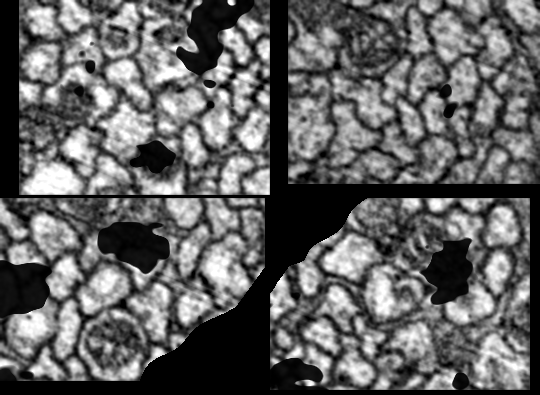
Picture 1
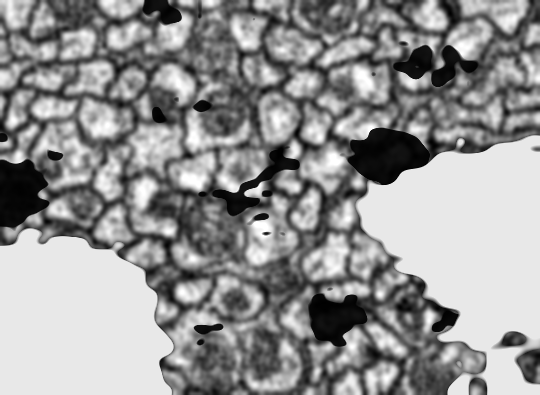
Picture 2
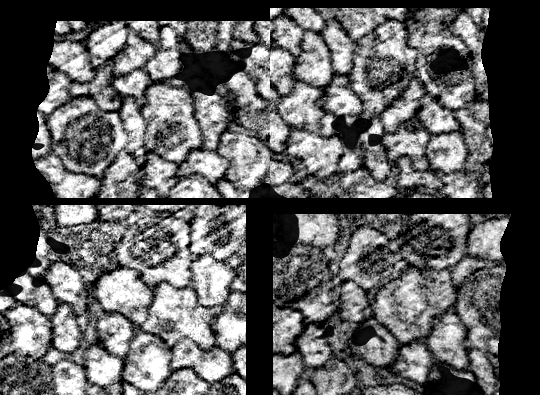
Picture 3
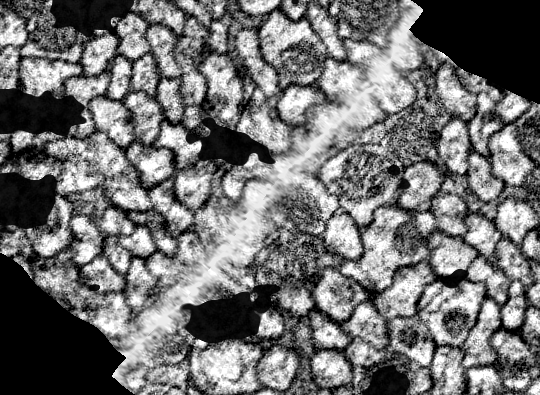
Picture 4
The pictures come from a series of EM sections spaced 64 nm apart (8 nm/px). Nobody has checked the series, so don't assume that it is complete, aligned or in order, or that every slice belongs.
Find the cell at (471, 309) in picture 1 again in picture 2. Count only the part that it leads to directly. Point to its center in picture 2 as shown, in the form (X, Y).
(234, 298)

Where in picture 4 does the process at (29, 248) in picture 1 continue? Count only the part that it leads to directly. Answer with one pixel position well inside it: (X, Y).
(293, 103)

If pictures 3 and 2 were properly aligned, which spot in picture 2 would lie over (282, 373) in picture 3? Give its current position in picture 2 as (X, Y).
(113, 225)

